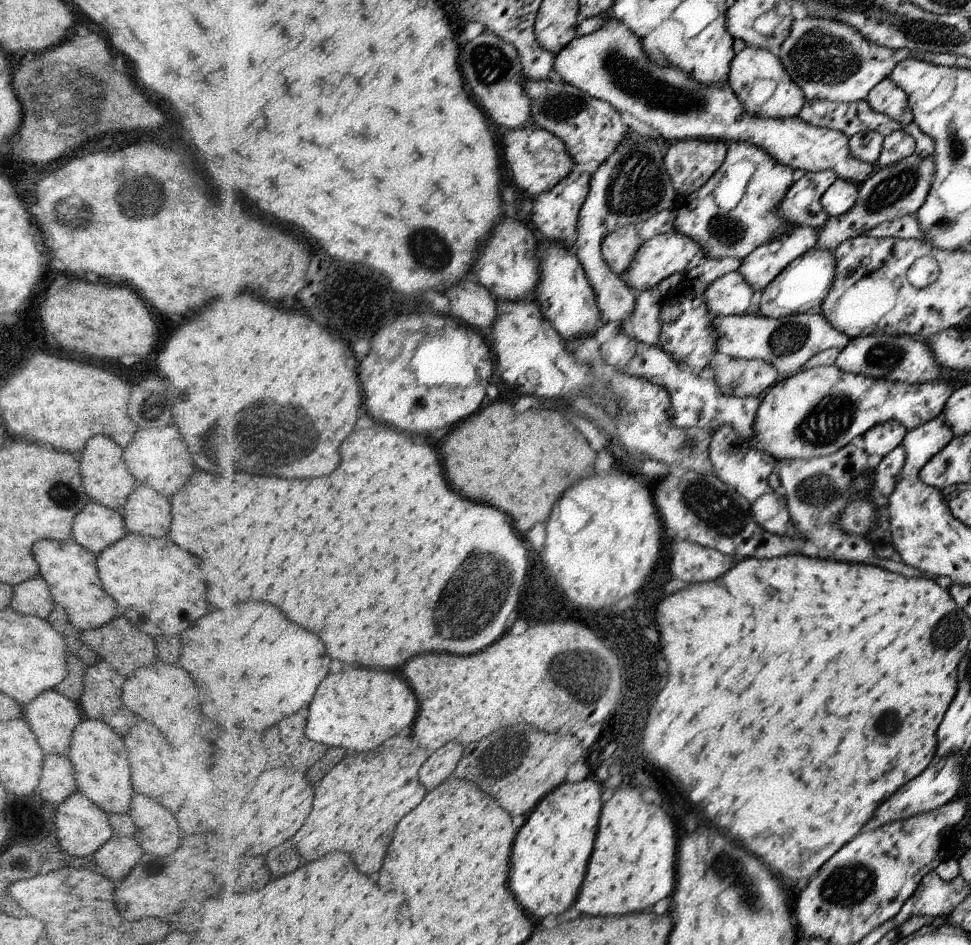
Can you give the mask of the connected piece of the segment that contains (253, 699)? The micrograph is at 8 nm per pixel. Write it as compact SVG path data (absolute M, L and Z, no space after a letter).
M248 602L238 606L218 608L200 620L196 620L182 636L182 656L178 666L188 670L200 692L200 704L216 704L216 708L204 708L208 720L220 724L250 724L248 728L268 728L282 722L286 716L310 708L320 684L330 674L332 658L324 640L306 628L292 622L278 606L268 602Z

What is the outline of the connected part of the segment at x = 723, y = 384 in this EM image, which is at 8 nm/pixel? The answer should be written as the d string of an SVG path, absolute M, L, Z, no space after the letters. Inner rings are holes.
M732 358L728 364L711 366L720 392L732 398L762 397L781 380L778 370L766 360Z

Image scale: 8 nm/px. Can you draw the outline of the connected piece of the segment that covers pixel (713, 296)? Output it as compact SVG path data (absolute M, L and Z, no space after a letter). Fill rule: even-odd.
M732 271L711 282L704 296L712 314L741 315L750 308L754 290L740 272Z

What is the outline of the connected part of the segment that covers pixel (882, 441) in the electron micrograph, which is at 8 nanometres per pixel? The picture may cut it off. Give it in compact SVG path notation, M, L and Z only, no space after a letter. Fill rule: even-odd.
M888 420L887 423L879 424L874 428L871 428L864 439L864 449L870 454L876 454L876 456L885 457L890 454L898 445L902 444L907 428L896 422L896 420Z

